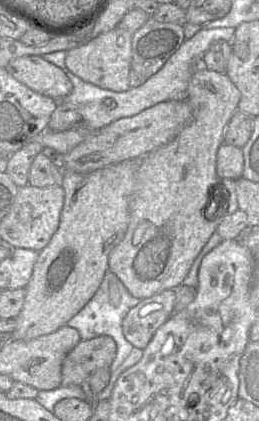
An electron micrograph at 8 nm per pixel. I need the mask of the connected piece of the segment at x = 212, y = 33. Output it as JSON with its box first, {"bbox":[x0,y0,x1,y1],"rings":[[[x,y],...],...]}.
{"bbox":[41,27,234,131],"rings":[[[233,27],[202,28],[193,37],[185,39],[181,46],[168,58],[165,64],[145,83],[138,87],[130,87],[127,91],[116,92],[100,88],[83,81],[69,71],[65,64],[67,51],[57,51],[44,54],[41,57],[63,70],[73,85],[73,89],[61,99],[81,116],[81,123],[89,131],[96,131],[110,123],[125,117],[134,116],[160,102],[186,98],[186,93],[194,71],[201,66],[202,57],[209,47],[216,41],[224,40],[231,43],[234,39]]]}

